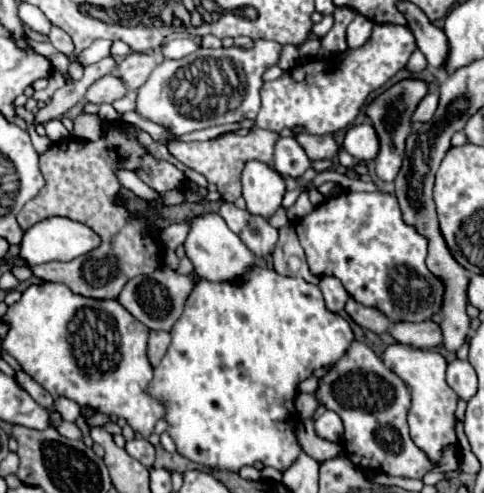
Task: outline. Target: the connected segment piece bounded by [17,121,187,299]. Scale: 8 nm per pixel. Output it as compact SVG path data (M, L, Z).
M111 121L103 127L99 141L79 141L79 147L69 147L69 139L53 143L53 147L41 155L39 167L47 179L47 187L43 187L35 199L27 201L17 215L21 229L35 225L37 217L63 215L93 227L101 237L101 245L71 263L51 261L33 267L33 275L43 281L63 283L83 297L119 299L119 293L129 279L153 273L163 265L161 229L153 225L151 219L133 217L129 213L115 171L135 171L145 185L161 195L167 191L183 191L187 187L187 177L177 165L151 155L137 139L135 127L125 121Z

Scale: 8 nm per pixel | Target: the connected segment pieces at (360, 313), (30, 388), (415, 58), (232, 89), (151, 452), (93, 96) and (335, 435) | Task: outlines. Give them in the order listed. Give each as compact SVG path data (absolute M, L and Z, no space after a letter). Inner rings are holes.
M349 299L349 301L347 301L345 313L347 313L359 327L369 329L369 331L373 331L373 333L377 333L377 335L385 333L385 331L389 329L389 323L391 323L383 313L379 313L379 311L371 309L371 307L363 307L363 305L355 303L355 299Z
M19 369L19 371L15 371L15 379L17 379L17 383L19 383L39 405L43 405L43 407L51 407L51 405L53 405L53 397L51 397L29 373L25 373L23 369Z
M419 47L413 51L413 55L409 57L409 63L407 63L407 67L411 69L411 71L421 71L423 67L427 65L427 61L425 61L425 55L419 51Z
M255 39L253 47L221 47L221 49L199 49L193 55L171 61L165 59L147 79L147 83L139 89L137 95L137 113L153 123L159 123L173 131L175 135L185 135L191 131L207 129L213 125L225 125L225 123L239 123L245 119L255 119L261 107L261 87L263 87L263 73L279 63L281 57L281 45L277 41L269 39ZM199 63L199 71L193 75L191 65ZM181 81L189 81L193 85L193 95L181 95L175 97L175 87ZM197 85L209 85L205 87L205 95L195 89ZM199 95L199 99L197 99ZM197 99L197 103L195 103Z
M133 439L133 441L127 441L125 445L127 453L131 457L135 457L139 463L143 463L145 467L153 467L153 461L155 461L155 447L147 441L147 439Z
M105 75L105 77L101 77L99 81L95 81L89 87L85 99L91 101L91 103L101 105L101 103L113 103L113 101L125 97L125 93L127 93L127 87L125 87L125 83L123 83L121 77L117 77L117 75Z
M326 410L319 419L315 421L315 431L329 439L329 441L339 441L343 435L343 423L339 419L339 415L335 415L333 411Z

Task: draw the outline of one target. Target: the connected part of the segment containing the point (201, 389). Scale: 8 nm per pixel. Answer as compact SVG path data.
M255 267L249 273L247 281L241 283L241 285L211 283L211 281L205 281L205 279L197 279L195 289L187 299L187 307L185 307L181 319L171 329L171 337L173 337L173 341L171 341L165 357L155 367L155 377L149 383L149 393L153 397L157 397L159 401L163 401L165 407L167 407L167 413L165 413L165 421L169 423L167 431L177 445L177 453L181 453L183 457L187 457L195 463L203 463L203 465L215 467L215 469L239 471L243 465L253 465L255 461L261 461L263 465L285 471L295 461L295 457L301 453L301 447L295 439L297 411L295 411L295 405L293 405L295 395L297 395L297 383L311 377L311 373L317 367L329 367L331 363L335 363L343 355L343 351L347 351L349 343L353 341L353 331L341 315L325 309L323 295L321 295L321 289L317 285L311 285L305 279L299 279L299 277L283 277L283 275L279 275L279 273L275 273L273 269L267 269L267 267Z

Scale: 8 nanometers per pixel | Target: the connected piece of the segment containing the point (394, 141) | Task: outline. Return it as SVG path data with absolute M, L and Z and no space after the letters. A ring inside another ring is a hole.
M407 77L407 79L401 79L395 85L391 85L375 101L371 101L367 105L365 115L371 121L377 137L379 137L379 153L375 159L375 171L379 175L379 179L393 181L397 177L397 173L401 171L401 165L405 159L405 141L413 133L413 113L427 93L429 93L427 81Z

